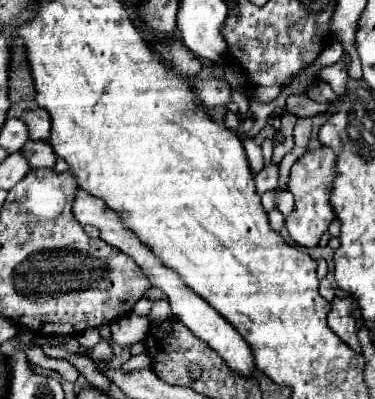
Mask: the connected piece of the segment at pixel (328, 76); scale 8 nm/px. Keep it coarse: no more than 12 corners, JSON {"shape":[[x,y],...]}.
{"shape":[[346,62],[318,70],[318,80],[340,96],[348,88]]}

